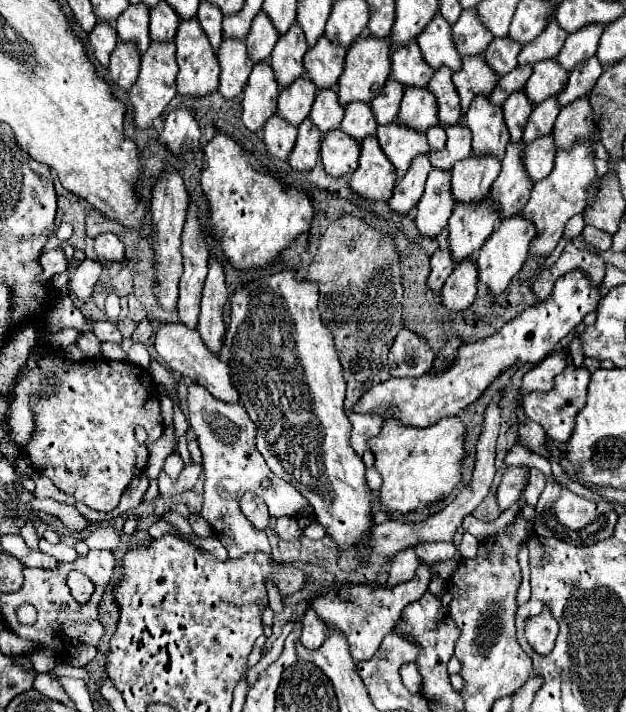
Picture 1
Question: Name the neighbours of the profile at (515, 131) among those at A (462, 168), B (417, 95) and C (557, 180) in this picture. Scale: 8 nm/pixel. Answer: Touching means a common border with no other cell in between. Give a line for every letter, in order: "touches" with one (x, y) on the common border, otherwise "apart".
A: apart
B: apart
C: apart

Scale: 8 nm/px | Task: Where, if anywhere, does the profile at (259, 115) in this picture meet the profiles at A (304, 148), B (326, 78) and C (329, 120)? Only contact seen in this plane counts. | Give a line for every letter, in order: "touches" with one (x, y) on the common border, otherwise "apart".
A: apart
B: apart
C: apart

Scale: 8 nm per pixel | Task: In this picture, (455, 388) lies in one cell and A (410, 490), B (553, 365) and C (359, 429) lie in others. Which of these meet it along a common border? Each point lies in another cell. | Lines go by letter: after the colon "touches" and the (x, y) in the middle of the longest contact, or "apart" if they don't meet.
A: touches (421, 427)
B: touches (546, 357)
C: touches (368, 413)

